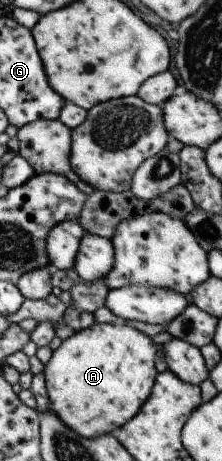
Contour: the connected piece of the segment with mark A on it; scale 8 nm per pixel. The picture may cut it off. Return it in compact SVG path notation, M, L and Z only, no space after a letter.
M96 324L88 329L63 338L60 345L51 351L51 358L43 365L43 378L48 396L48 409L81 438L98 438L110 434L123 423L132 419L146 401L152 389L155 375L155 357L158 349L148 335L122 324Z

